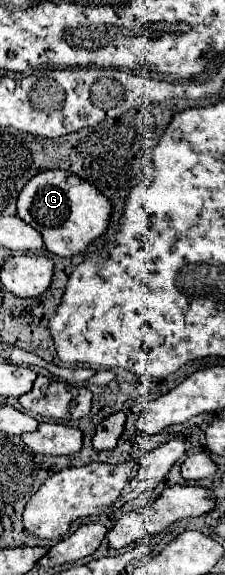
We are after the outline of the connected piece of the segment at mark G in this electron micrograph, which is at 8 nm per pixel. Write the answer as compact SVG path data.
M57 169L37 173L31 181L27 181L17 199L17 215L43 235L47 251L61 257L73 257L85 251L95 237L107 231L111 203L81 177Z

